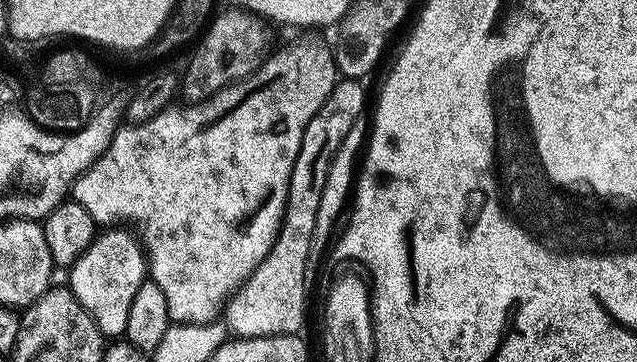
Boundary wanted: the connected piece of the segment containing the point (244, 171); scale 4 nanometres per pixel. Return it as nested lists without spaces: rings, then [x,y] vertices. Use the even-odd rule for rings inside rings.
[[[301,39],[298,43],[283,48],[282,51],[274,50],[269,58],[247,78],[240,79],[222,91],[216,91],[207,99],[185,105],[189,107],[170,105],[155,117],[151,117],[151,121],[118,127],[111,145],[107,145],[105,152],[75,180],[71,188],[72,202],[83,205],[83,209],[91,213],[97,224],[128,225],[139,236],[147,260],[148,274],[152,282],[157,283],[159,289],[163,289],[163,297],[167,297],[169,318],[174,324],[214,322],[224,312],[233,295],[244,286],[251,273],[255,273],[257,266],[267,257],[267,253],[277,239],[277,232],[281,229],[281,220],[285,217],[285,203],[289,200],[289,182],[295,157],[299,157],[303,133],[311,117],[315,117],[323,101],[327,101],[331,89],[337,82],[339,82],[339,72],[330,44],[320,43],[317,39]]]

